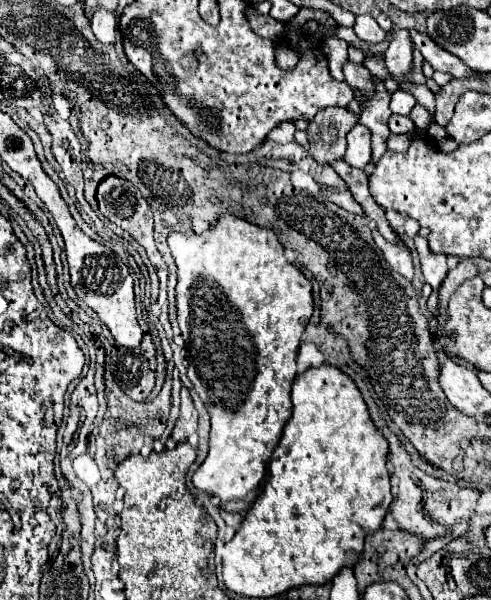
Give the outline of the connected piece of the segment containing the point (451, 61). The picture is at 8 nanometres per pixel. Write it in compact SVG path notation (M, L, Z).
M410 29L408 37L412 39L412 45L422 53L424 61L430 63L436 71L452 73L456 79L466 79L466 77L472 75L472 69L464 67L464 63L456 55L452 55L452 53L444 51L442 47L438 47L426 33Z

